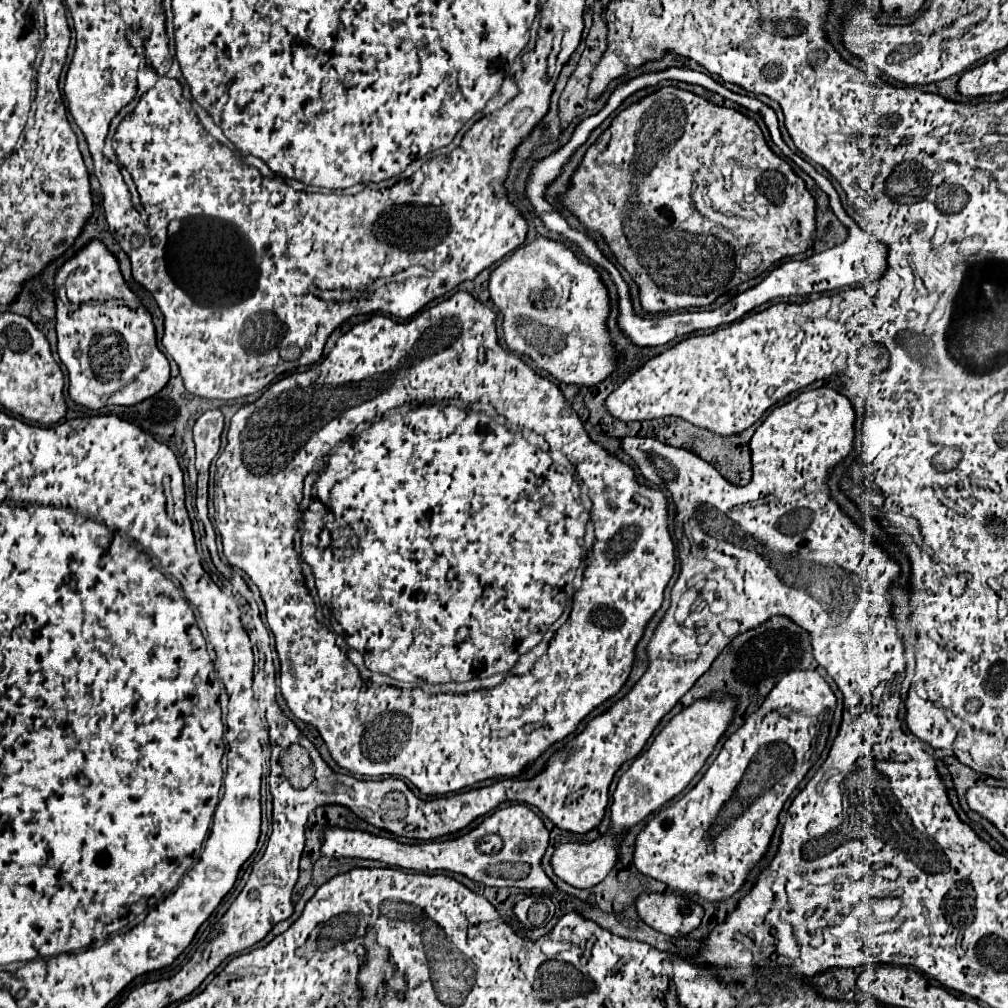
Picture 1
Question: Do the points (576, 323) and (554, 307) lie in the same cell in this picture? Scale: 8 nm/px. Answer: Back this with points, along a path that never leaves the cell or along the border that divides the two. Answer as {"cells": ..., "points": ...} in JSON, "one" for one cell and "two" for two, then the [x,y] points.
{"cells":"one","points":[[562,316]]}

